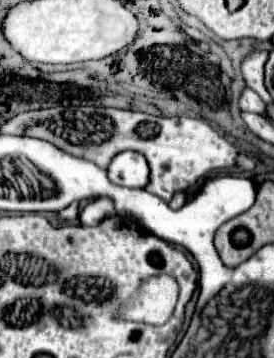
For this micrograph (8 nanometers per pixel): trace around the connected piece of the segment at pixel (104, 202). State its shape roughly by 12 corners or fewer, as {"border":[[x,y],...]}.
{"border":[[97,197],[83,207],[79,221],[93,227],[115,217],[113,201]]}

